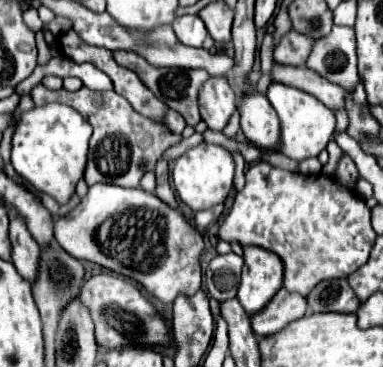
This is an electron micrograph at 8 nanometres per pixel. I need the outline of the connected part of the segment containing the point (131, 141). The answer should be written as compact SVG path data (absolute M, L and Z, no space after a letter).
M38 84L32 92L32 100L36 106L44 106L50 102L58 102L58 104L66 104L74 110L78 110L82 116L88 116L88 122L94 128L94 134L90 138L90 152L88 152L88 166L86 166L86 174L84 180L88 182L88 186L104 182L104 184L116 184L116 186L124 186L124 188L136 188L140 184L140 178L148 172L154 170L158 158L164 154L164 150L168 146L174 146L182 140L182 136L172 134L168 128L164 128L162 124L156 124L148 118L142 118L142 114L138 114L128 102L126 98L122 98L120 94L116 94L114 90L108 92L92 92L88 88L82 86L82 90L76 92L68 92L68 90L48 90L42 84Z

